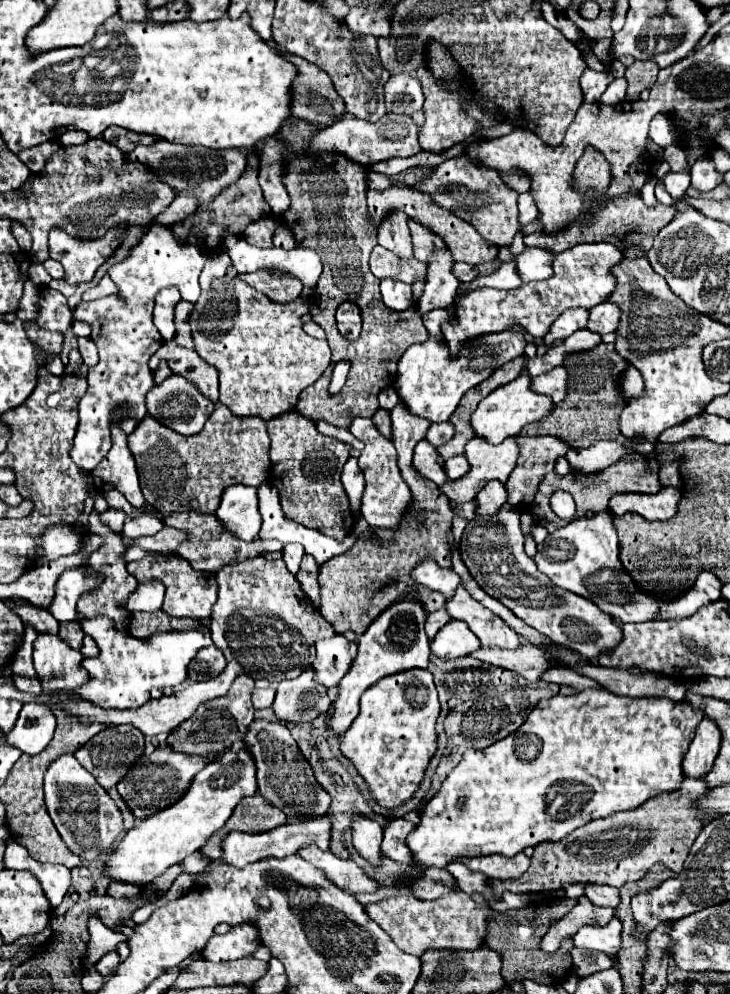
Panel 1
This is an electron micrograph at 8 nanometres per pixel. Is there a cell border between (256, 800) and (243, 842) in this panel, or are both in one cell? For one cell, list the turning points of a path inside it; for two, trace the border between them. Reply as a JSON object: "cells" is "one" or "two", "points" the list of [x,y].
{"cells":"two","points":[[223,843],[229,836],[229,833],[234,830],[242,831],[243,833],[259,834],[270,831],[287,822]]}

